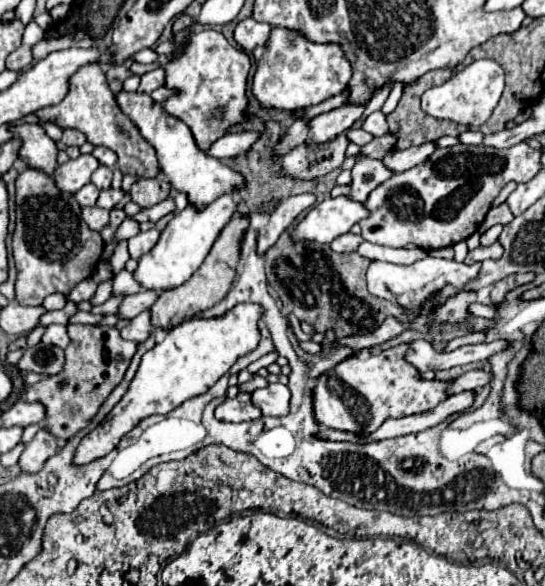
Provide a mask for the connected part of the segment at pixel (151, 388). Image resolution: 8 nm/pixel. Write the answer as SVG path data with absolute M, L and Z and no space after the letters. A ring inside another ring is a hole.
M239 303L221 317L191 317L181 325L173 327L167 337L147 351L139 363L135 379L131 381L129 391L105 417L105 421L93 429L75 451L75 465L89 463L107 455L119 439L129 433L141 419L155 413L169 413L191 397L205 393L229 367L245 353L253 351L259 345L259 319L263 317L263 307L257 303Z

